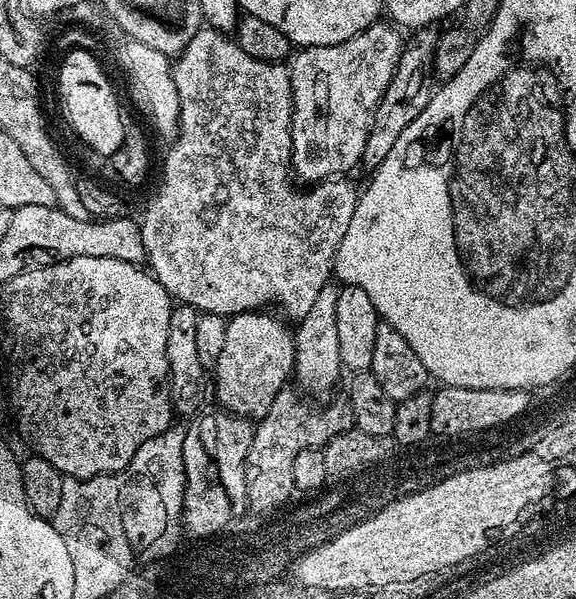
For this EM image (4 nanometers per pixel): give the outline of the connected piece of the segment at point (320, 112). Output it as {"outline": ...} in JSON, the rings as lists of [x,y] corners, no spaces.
{"outline":[[[381,19],[366,31],[346,39],[346,43],[310,45],[301,48],[291,58],[292,74],[292,164],[291,172],[304,183],[319,183],[348,175],[355,165],[364,160],[366,135],[374,123],[374,111],[396,73],[402,37],[395,24]]]}

